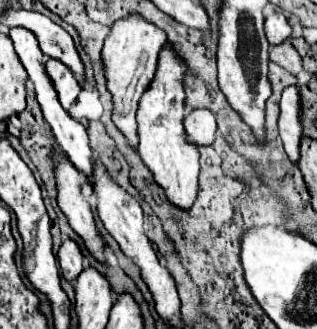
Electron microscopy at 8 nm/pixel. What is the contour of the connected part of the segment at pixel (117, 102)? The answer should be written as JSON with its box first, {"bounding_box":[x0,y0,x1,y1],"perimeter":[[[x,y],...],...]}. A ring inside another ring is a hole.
{"bounding_box":[101,16,167,150],"perimeter":[[[129,16],[129,18],[115,22],[115,26],[111,28],[111,34],[105,40],[103,52],[101,52],[101,64],[103,64],[103,72],[107,78],[107,90],[113,100],[111,120],[121,130],[121,134],[127,138],[127,144],[133,150],[137,150],[137,144],[139,144],[137,120],[135,120],[139,100],[143,92],[151,86],[151,80],[157,70],[157,58],[159,58],[159,52],[165,40],[167,38],[163,30],[159,30],[157,26],[151,26],[139,16]]]}

